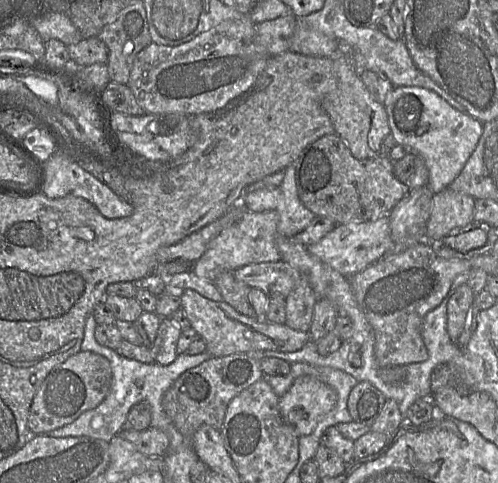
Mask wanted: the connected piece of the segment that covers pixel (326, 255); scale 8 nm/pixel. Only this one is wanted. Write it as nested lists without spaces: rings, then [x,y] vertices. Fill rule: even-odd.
[[[384,215],[376,220],[336,225],[317,243],[309,245],[307,250],[337,272],[351,277],[382,258],[391,248],[389,218]]]

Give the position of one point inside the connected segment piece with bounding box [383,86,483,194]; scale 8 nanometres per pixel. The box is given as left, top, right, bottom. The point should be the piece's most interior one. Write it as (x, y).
(443, 137)

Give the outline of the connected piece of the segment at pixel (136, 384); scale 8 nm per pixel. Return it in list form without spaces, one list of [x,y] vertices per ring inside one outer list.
[[[89,315],[85,324],[81,351],[90,351],[109,360],[113,373],[110,391],[105,399],[94,409],[83,412],[70,424],[42,435],[48,435],[56,438],[87,436],[110,442],[114,436],[124,430],[124,424],[130,409],[140,401],[147,401],[151,406],[150,425],[164,431],[168,435],[170,440],[168,452],[176,451],[179,446],[185,443],[185,438],[176,429],[171,419],[163,410],[163,395],[174,383],[174,381],[177,380],[183,373],[209,360],[212,357],[211,354],[207,351],[197,355],[189,355],[187,353],[178,354],[177,358],[171,364],[166,366],[160,365],[156,362],[151,364],[142,363],[137,360],[125,358],[118,354],[117,351],[100,345],[94,336],[97,325],[98,324],[95,321],[94,316]]]

